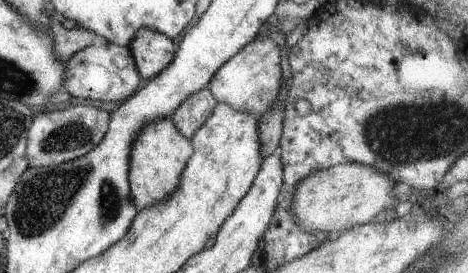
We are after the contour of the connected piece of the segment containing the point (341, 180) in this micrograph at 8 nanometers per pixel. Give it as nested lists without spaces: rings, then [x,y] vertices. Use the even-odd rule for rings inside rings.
[[[348,161],[318,170],[312,176],[304,176],[304,180],[300,180],[294,188],[292,212],[296,216],[296,224],[304,232],[326,231],[326,241],[329,241],[351,228],[376,220],[385,210],[394,208],[394,204],[399,202],[394,194],[396,188],[403,187],[383,172],[356,161]]]

